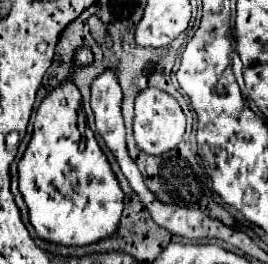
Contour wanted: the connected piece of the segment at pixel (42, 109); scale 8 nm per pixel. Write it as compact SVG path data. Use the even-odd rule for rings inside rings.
M65 82L53 89L37 107L33 119L31 141L17 165L19 169L19 191L29 209L29 223L37 237L65 247L85 247L101 239L111 237L121 221L123 213L123 189L101 151L93 131L87 125L87 117L81 105L81 93L73 83Z

